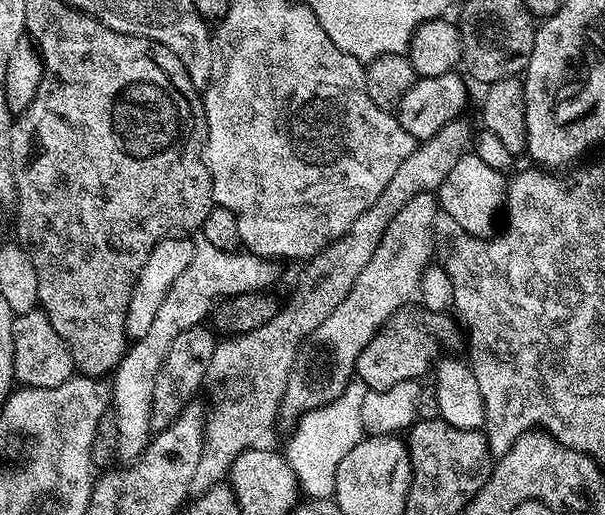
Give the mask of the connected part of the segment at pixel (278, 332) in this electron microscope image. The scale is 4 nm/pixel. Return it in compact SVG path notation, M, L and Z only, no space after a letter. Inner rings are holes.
M462 121L450 122L415 148L412 156L408 156L408 160L404 160L404 164L400 164L400 168L396 168L396 176L392 176L392 180L388 180L388 188L384 188L384 192L380 192L380 200L376 200L376 204L372 204L372 208L368 208L368 212L356 216L356 220L352 220L352 228L348 228L348 232L344 232L344 236L340 236L335 242L328 244L328 248L321 250L316 257L309 259L303 265L306 267L303 268L302 275L298 278L298 287L294 290L294 300L288 304L286 302L274 319L269 320L268 324L256 328L255 331L227 337L222 340L226 342L219 341L215 345L212 352L212 364L208 364L206 373L208 390L210 386L211 403L209 402L206 416L206 435L204 436L204 448L200 452L200 465L196 467L196 476L192 480L192 491L195 495L203 494L205 490L215 489L229 475L236 456L240 456L245 450L261 447L265 443L262 441L273 432L274 421L279 421L280 418L284 388L288 386L288 376L294 367L298 349L302 347L302 343L309 338L312 332L316 332L316 328L320 328L320 324L324 324L324 320L328 320L328 316L332 316L332 312L336 312L336 308L344 300L344 296L348 296L348 292L352 292L352 284L356 284L360 272L364 272L364 268L368 268L368 260L372 260L372 256L376 256L376 248L380 248L380 240L384 236L384 232L388 232L388 224L392 224L392 218L404 208L404 204L408 204L408 200L412 200L412 196L437 191L438 187L444 184L448 172L452 172L452 168L456 168L456 160L462 158L463 151L467 149L472 138L469 124Z

